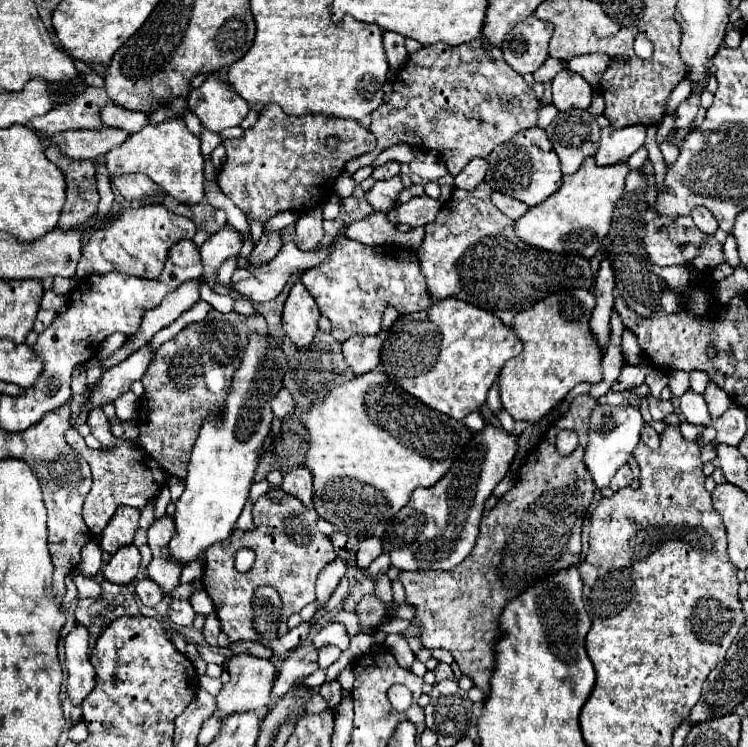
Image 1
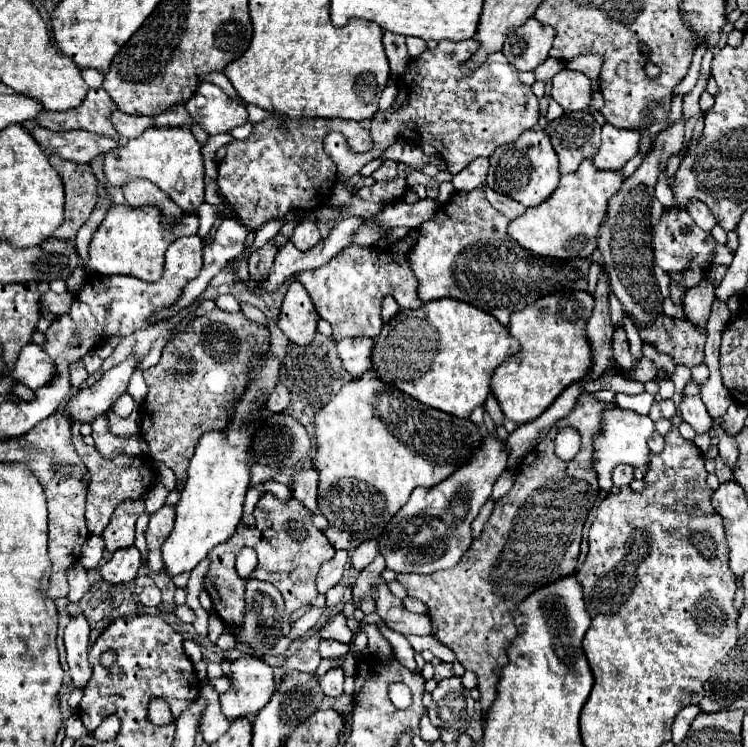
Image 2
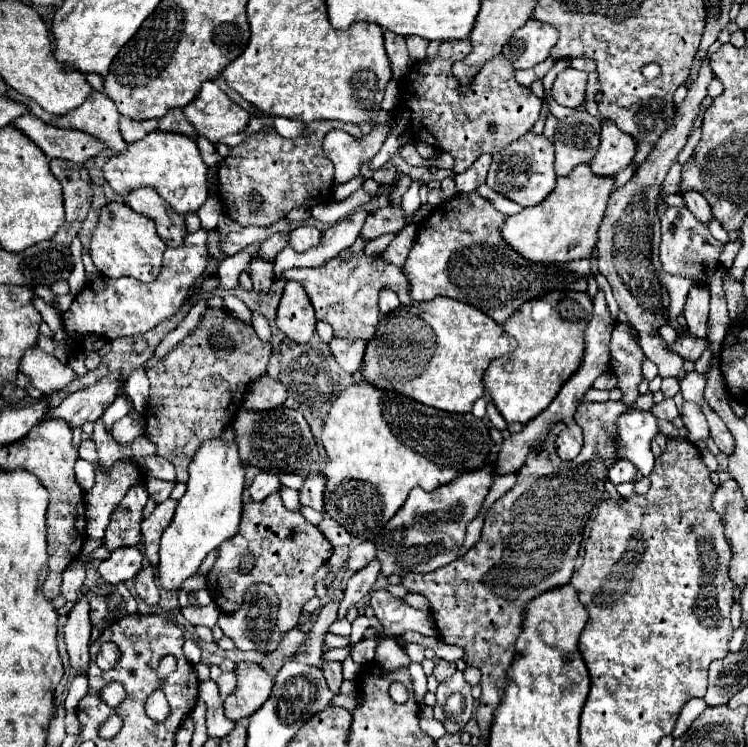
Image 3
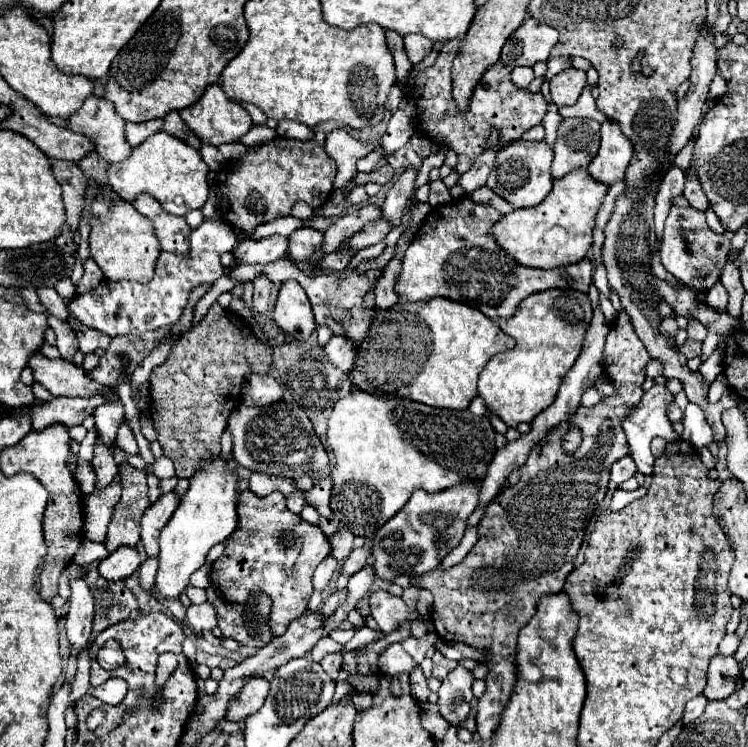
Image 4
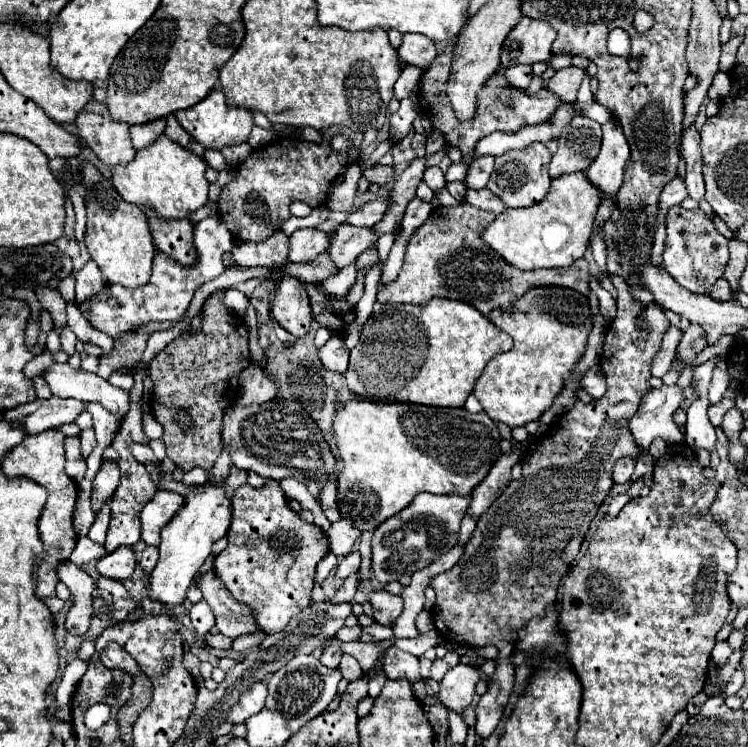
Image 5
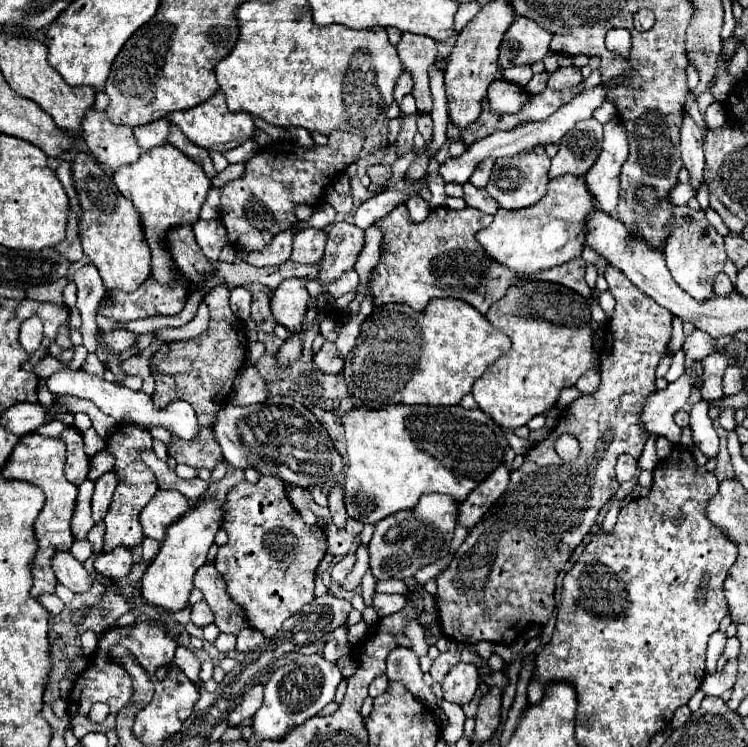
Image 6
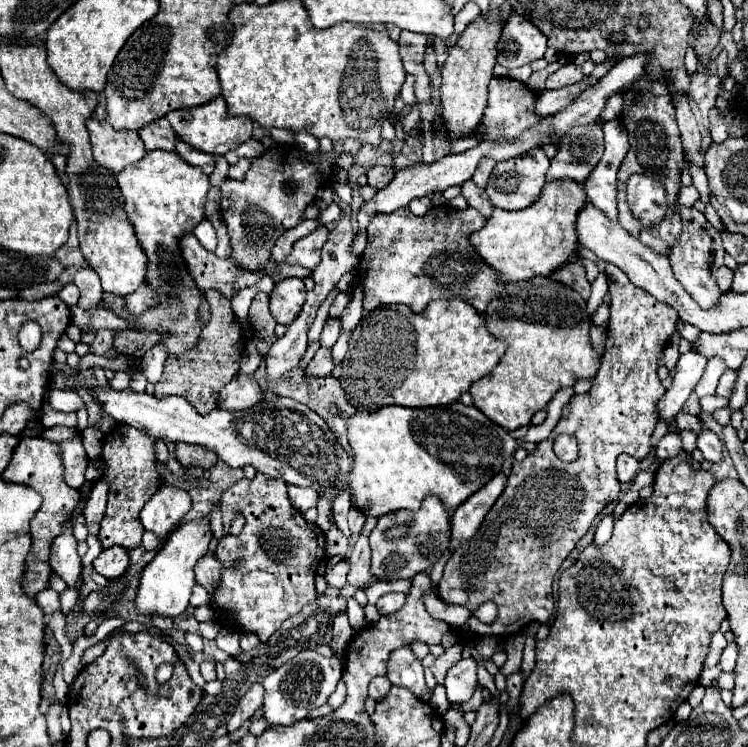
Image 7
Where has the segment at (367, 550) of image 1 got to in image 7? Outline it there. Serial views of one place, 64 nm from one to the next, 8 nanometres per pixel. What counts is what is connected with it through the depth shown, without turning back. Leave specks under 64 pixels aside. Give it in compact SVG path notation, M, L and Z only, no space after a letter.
M340 560L338 564L334 564L328 574L326 574L326 582L330 586L336 586L336 588L342 588L346 584L346 574L350 570L350 560Z

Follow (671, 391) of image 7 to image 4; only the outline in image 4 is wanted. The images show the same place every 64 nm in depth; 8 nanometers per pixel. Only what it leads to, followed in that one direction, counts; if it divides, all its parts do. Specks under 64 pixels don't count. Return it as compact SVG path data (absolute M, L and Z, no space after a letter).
M654 386L650 388L648 392L644 392L642 396L642 402L636 406L636 410L632 410L624 422L622 422L622 428L624 428L624 434L626 434L626 440L628 440L628 446L630 446L630 456L632 460L636 462L638 466L638 472L642 472L644 476L650 476L652 474L652 466L654 466L654 456L650 452L650 442L652 438L660 436L668 442L672 440L680 440L680 436L674 432L672 428L672 422L666 418L666 406L674 402L674 396L664 388L664 386Z

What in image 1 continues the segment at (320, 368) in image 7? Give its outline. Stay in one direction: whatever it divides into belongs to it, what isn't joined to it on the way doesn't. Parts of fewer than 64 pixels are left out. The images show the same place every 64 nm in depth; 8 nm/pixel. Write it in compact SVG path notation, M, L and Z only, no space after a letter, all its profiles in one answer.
M352 336L342 344L342 354L356 376L374 370L380 364L380 336Z

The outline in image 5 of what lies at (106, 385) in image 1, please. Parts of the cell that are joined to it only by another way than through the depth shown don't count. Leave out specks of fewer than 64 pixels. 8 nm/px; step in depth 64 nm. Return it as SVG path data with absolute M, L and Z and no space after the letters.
M52 396L50 400L34 400L6 410L4 420L24 424L26 434L40 434L44 430L58 428L60 424L74 424L84 408L86 404L80 400L64 400Z

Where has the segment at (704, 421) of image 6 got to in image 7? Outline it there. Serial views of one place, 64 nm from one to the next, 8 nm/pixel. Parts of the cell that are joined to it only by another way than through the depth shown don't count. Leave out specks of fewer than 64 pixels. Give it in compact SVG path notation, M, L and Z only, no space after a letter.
M702 422L702 430L698 432L698 448L706 460L710 460L710 462L722 460L722 442L720 442L718 434L712 432L704 422Z

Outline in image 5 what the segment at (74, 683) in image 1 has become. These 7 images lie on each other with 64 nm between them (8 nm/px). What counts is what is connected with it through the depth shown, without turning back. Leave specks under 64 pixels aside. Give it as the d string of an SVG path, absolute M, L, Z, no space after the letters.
M70 560L58 566L58 578L72 592L72 606L66 614L66 630L72 636L84 636L88 632L92 618L94 580L84 570L74 566Z

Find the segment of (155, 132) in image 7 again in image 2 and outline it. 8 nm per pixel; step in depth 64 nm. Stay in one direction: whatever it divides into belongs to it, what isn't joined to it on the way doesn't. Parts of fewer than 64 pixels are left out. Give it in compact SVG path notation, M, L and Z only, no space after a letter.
M112 110L112 126L122 136L122 140L124 138L132 140L132 138L138 138L146 128L154 126L154 118L152 116L132 116L120 110Z

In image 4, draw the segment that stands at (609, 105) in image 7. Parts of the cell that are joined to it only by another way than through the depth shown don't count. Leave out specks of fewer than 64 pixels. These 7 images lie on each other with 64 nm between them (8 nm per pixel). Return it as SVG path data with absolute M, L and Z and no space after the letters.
M588 86L584 88L584 94L580 96L580 100L574 106L558 108L558 114L562 118L568 118L568 116L588 116L588 118L596 118L598 122L604 122L606 120L606 116L596 108L596 102L594 102Z

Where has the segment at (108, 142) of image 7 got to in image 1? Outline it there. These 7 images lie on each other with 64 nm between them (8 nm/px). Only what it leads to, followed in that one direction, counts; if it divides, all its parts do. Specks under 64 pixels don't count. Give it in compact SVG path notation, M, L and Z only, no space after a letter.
M88 86L84 92L76 94L72 100L66 104L56 106L44 116L36 116L30 120L30 128L38 134L52 136L58 132L66 130L76 130L76 128L100 128L100 110L110 104L110 98L104 88L94 88Z

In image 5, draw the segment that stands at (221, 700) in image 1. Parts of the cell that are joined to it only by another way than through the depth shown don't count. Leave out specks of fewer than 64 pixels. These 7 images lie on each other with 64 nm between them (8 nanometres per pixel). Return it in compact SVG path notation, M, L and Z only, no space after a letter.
M254 682L236 702L236 706L232 706L230 714L228 714L228 722L230 724L238 724L248 720L250 716L258 714L264 708L264 700L266 700L266 684L264 682Z

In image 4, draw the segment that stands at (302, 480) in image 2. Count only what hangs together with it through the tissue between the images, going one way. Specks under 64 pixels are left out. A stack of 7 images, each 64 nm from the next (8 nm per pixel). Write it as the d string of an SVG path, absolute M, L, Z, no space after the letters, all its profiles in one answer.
M316 478L312 482L312 488L304 492L304 500L314 506L320 516L324 518L334 518L332 510L330 510L330 492L332 492L332 480L330 478Z

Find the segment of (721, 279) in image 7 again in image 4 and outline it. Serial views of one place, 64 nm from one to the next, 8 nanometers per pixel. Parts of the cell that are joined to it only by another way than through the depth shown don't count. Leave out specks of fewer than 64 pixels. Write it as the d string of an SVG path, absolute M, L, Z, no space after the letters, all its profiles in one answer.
M720 280L712 286L712 290L708 290L706 300L708 300L708 306L710 306L712 310L716 310L716 312L724 312L724 310L726 310L728 294L726 294L726 288L722 286Z

